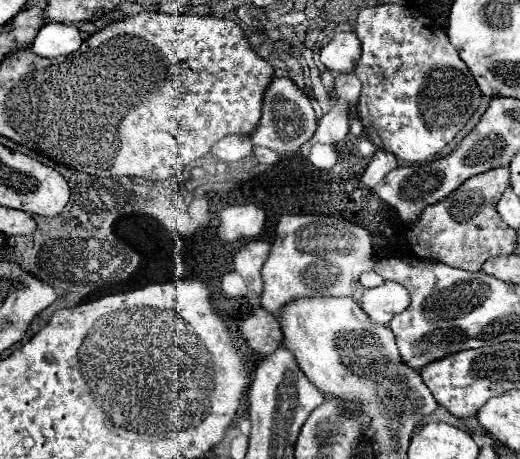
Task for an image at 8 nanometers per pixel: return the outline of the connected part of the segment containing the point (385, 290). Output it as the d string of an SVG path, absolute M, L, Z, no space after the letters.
M384 281L378 287L366 289L358 305L374 323L388 325L394 315L410 305L410 293L404 285L396 281Z

